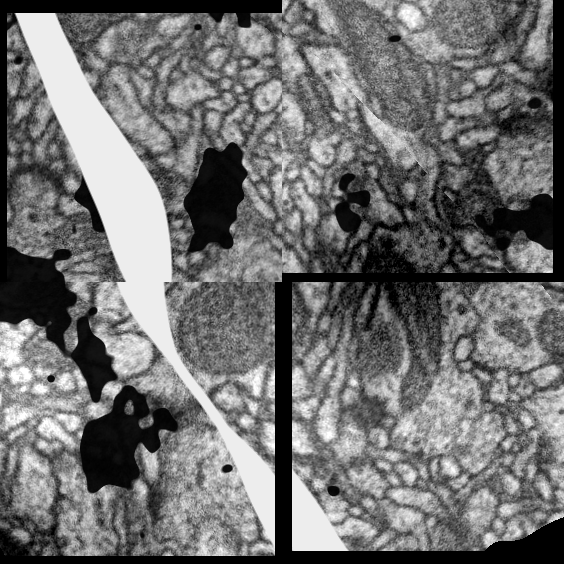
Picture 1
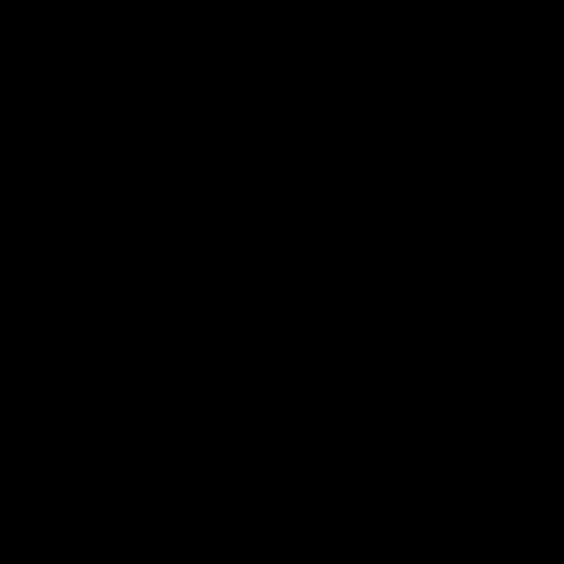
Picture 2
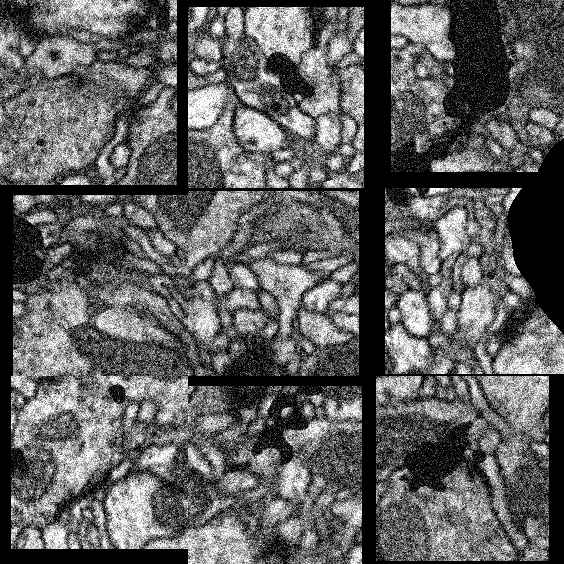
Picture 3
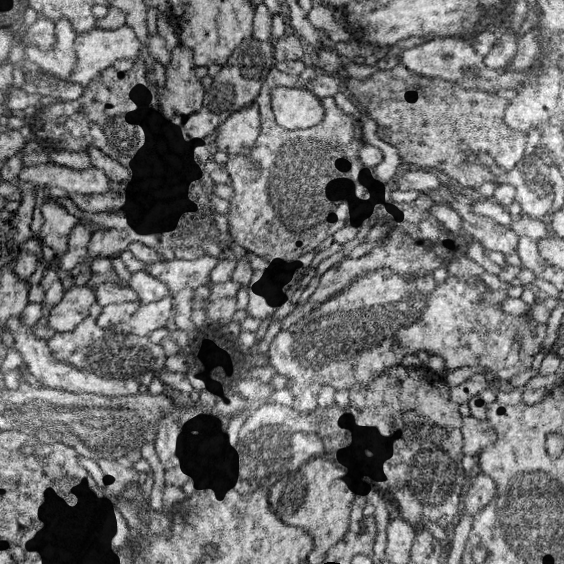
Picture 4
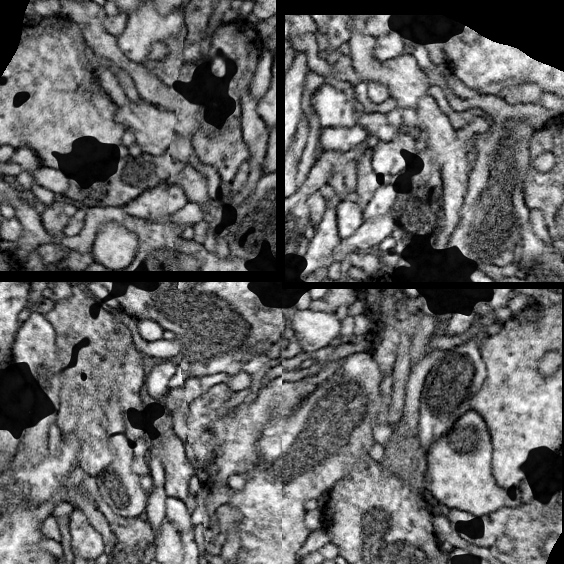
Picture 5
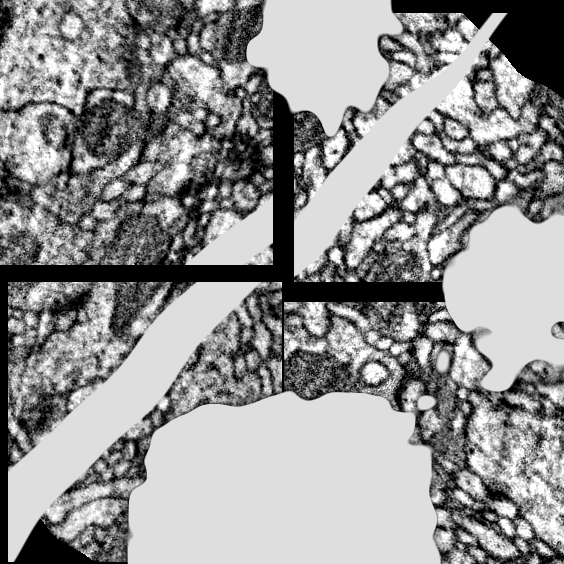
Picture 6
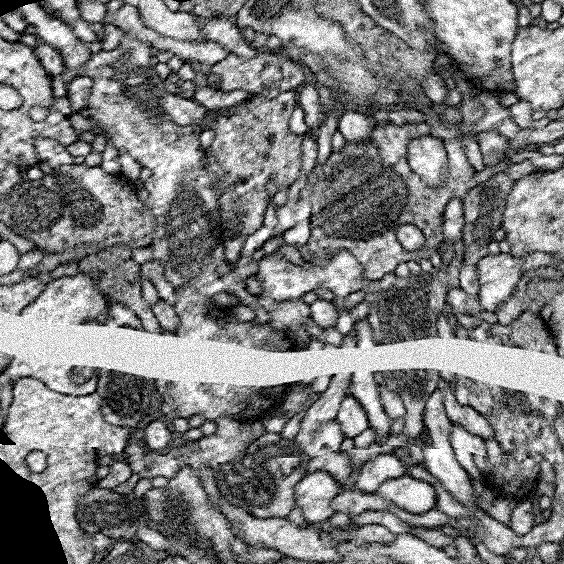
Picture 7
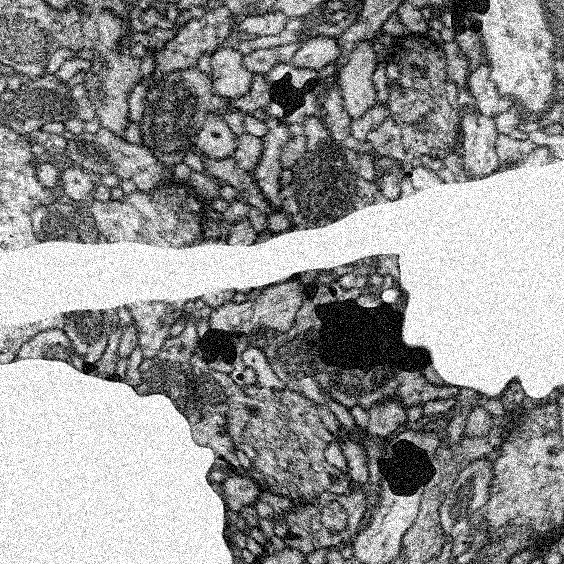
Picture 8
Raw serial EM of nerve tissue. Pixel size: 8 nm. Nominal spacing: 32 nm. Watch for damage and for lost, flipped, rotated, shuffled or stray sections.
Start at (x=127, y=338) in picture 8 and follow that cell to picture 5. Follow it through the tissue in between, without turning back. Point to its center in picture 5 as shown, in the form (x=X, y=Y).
(x=403, y=366)

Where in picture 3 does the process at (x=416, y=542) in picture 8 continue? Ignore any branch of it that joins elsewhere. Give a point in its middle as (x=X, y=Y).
(x=60, y=127)

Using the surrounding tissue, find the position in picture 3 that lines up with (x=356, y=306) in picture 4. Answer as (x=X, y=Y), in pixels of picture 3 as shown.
(x=134, y=337)

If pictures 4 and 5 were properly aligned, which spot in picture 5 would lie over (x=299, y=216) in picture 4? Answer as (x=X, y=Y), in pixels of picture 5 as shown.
(x=233, y=330)

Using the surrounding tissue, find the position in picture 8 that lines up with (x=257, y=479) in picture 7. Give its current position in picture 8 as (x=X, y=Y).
(x=181, y=112)

